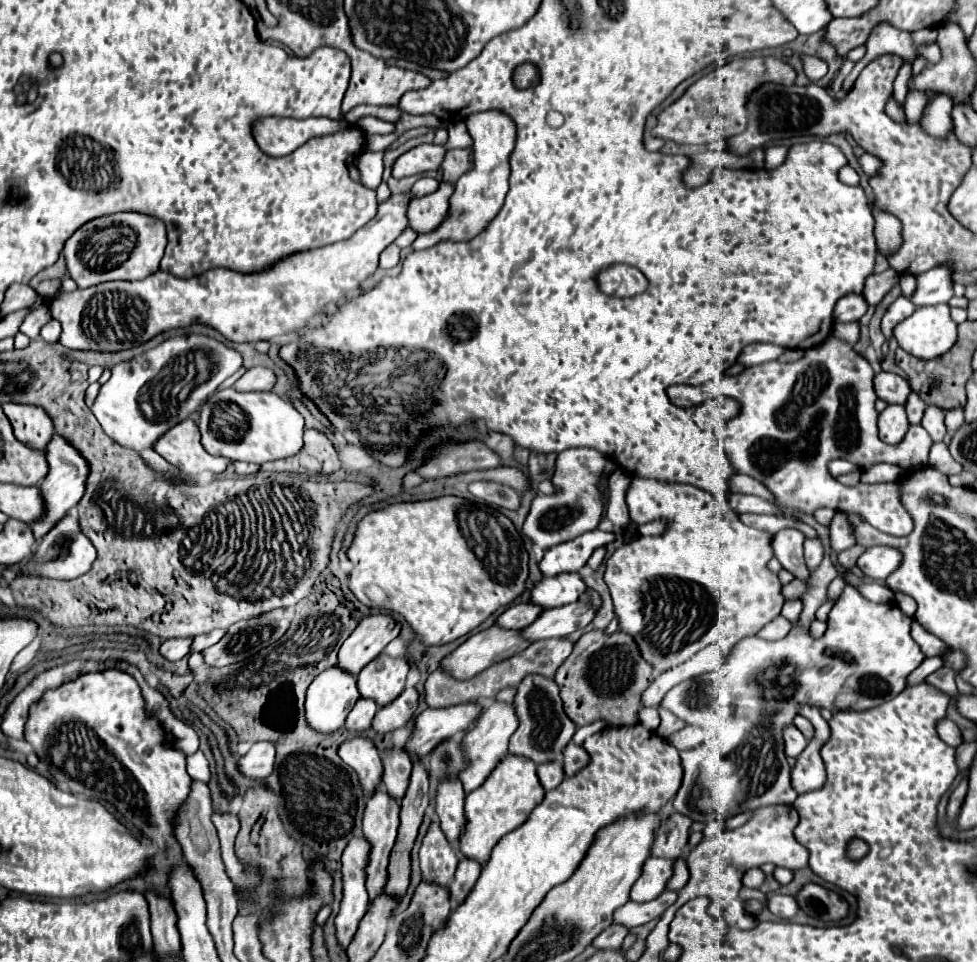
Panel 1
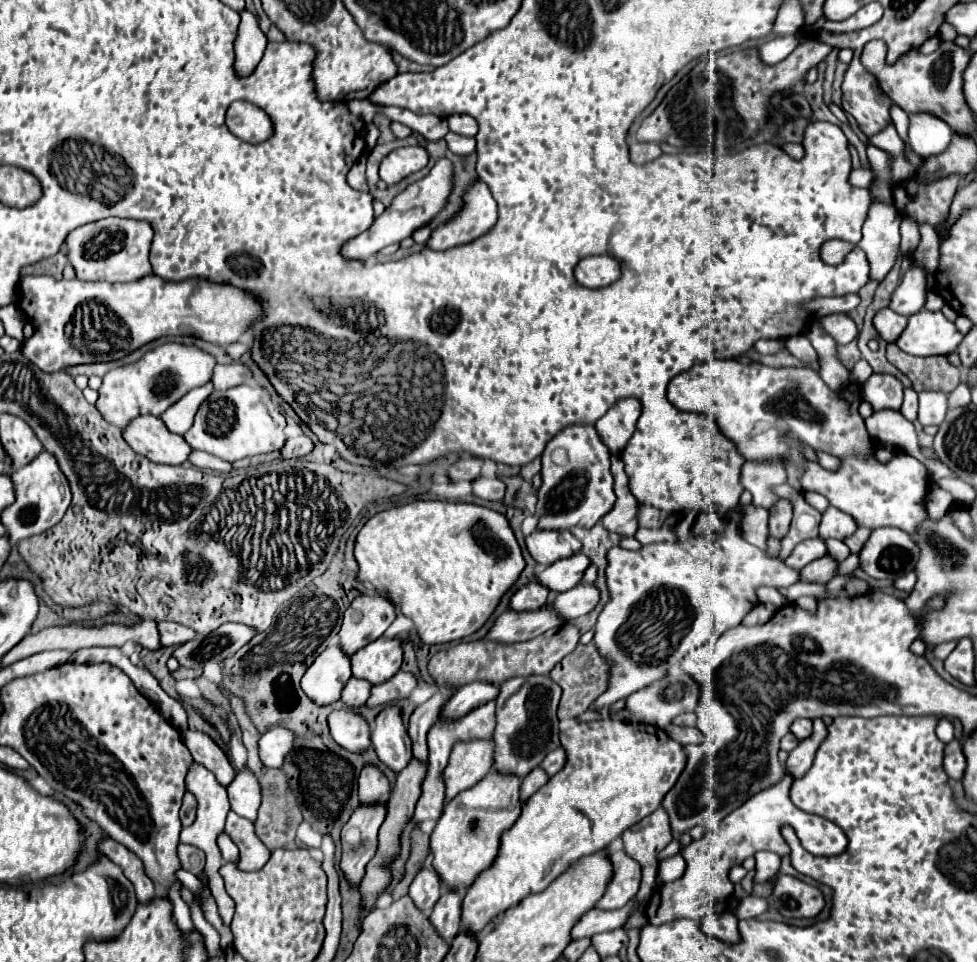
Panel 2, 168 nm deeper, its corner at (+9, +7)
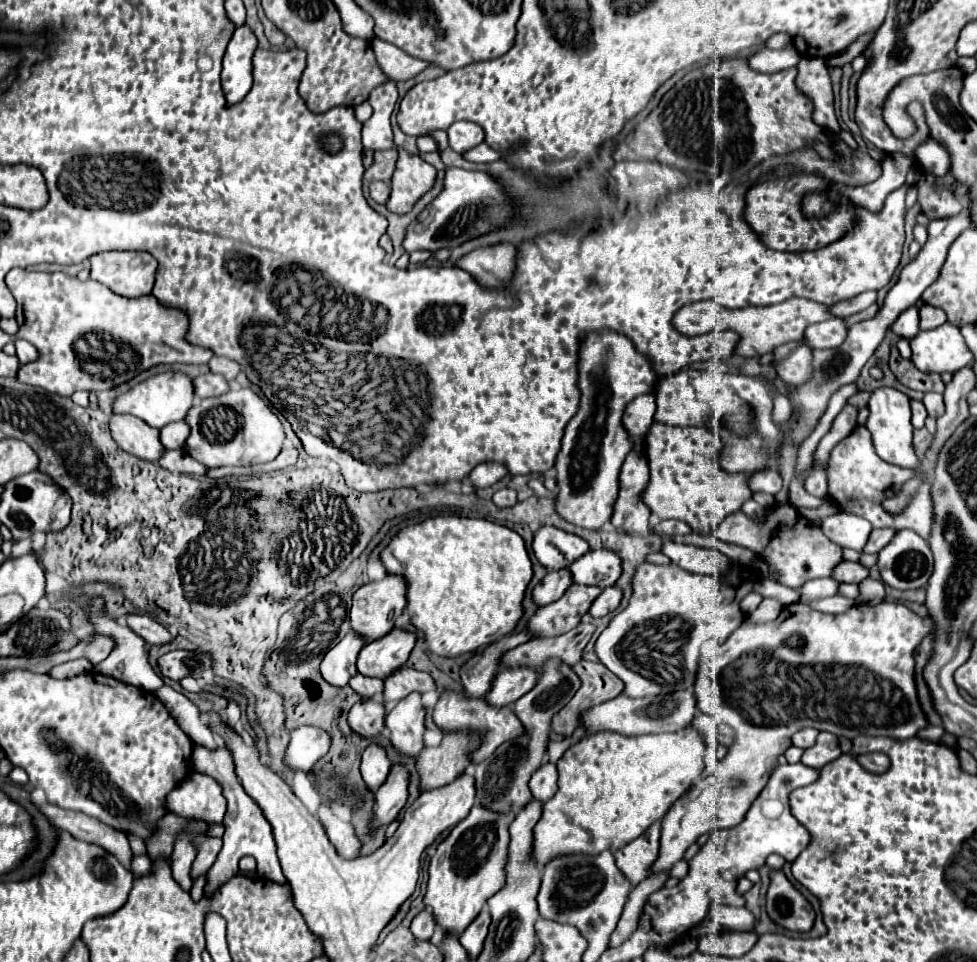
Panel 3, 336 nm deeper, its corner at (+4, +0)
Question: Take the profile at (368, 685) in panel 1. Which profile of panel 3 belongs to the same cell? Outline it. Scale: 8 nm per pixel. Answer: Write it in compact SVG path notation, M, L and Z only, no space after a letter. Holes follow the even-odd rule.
M394 627L386 637L368 643L358 655L358 671L362 675L386 679L392 671L400 669L410 651L414 649L416 635Z

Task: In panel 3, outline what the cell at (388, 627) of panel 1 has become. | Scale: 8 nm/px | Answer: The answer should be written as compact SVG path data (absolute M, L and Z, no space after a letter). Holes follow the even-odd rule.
M388 573L380 581L366 583L354 593L354 603L350 611L352 631L358 631L358 635L366 635L368 641L384 637L388 631L392 631L394 619L404 611L404 607L406 607L406 579L404 577Z

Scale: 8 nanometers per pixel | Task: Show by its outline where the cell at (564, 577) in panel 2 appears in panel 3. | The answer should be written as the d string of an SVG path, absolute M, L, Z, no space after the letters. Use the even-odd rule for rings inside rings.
M594 549L570 565L574 583L610 587L622 575L622 559L610 549Z

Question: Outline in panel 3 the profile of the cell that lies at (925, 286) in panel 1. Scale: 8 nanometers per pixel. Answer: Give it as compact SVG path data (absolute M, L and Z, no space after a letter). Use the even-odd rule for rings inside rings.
M918 307L906 309L894 323L892 323L892 333L902 339L912 339L918 335Z

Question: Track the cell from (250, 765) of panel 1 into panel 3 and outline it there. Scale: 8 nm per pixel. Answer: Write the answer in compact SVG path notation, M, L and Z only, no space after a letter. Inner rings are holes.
M304 725L292 731L292 739L286 751L286 763L292 769L310 771L330 749L330 735L312 725Z

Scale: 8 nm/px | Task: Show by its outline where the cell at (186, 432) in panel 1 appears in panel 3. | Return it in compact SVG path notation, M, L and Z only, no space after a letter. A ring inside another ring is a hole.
M112 415L110 433L120 449L140 459L158 461L164 453L162 443L158 439L158 429L150 427L148 423L142 423L142 419L134 415Z

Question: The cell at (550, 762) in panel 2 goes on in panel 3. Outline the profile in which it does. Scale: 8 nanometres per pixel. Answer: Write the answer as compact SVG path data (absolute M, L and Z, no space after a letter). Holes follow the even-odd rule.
M544 763L530 779L528 787L532 791L532 797L540 803L546 803L548 799L552 799L552 795L556 793L556 781L558 781L558 771L554 763Z

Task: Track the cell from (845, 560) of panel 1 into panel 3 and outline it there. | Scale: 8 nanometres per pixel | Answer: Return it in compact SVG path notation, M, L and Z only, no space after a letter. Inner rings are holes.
M874 529L864 551L866 553L878 553L880 549L884 549L892 541L894 535L896 535L896 529Z

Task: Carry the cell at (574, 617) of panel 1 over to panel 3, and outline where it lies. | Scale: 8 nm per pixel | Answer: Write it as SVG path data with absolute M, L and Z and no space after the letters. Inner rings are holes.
M606 587L600 593L600 597L592 603L588 613L592 617L604 617L604 615L612 613L620 605L620 601L622 601L622 589L620 587Z

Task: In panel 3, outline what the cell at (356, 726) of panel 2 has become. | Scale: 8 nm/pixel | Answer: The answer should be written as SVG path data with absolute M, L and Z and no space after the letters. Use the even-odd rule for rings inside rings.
M376 699L356 703L348 715L350 727L362 737L378 735L384 729L384 719L386 719L386 707L382 701Z

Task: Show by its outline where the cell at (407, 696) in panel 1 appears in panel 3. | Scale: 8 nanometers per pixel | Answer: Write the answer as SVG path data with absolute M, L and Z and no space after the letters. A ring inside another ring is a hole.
M402 665L400 669L394 671L394 675L390 673L384 679L384 701L400 701L410 693L426 693L422 696L422 702L427 708L435 702L434 693L436 693L436 683L434 679L418 669L412 669L408 665ZM435 690L435 692L434 692Z

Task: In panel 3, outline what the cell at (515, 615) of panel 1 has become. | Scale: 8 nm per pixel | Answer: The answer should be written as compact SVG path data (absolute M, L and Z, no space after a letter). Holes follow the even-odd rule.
M568 567L564 569L558 569L558 571L550 571L534 589L534 603L538 605L548 605L548 603L554 603L558 601L566 589L572 585L572 573Z

